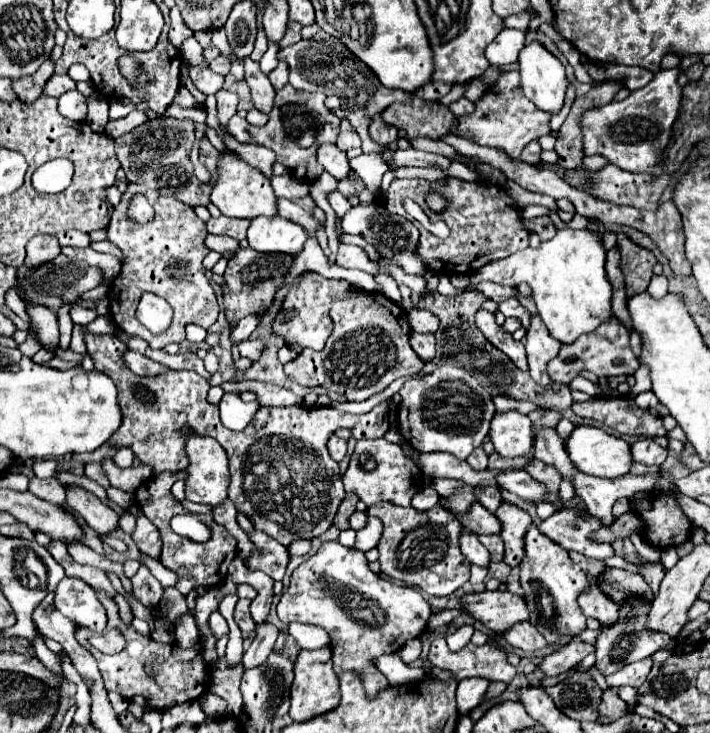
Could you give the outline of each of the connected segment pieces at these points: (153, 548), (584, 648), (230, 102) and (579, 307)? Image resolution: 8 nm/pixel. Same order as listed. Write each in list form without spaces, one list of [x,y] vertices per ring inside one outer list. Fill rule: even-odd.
[[[140,516],[136,520],[136,528],[132,532],[132,540],[138,546],[138,550],[150,558],[160,558],[160,550],[162,550],[162,540],[158,530],[152,526],[152,522],[144,516]]]
[[[572,638],[564,648],[560,648],[558,652],[542,658],[540,668],[546,672],[546,676],[558,676],[564,674],[568,670],[572,670],[582,658],[586,658],[588,654],[592,654],[596,648],[594,644],[586,644],[580,638]]]
[[[220,90],[220,92],[216,92],[216,98],[218,98],[218,120],[220,120],[222,130],[228,134],[228,122],[236,114],[238,94],[228,92],[228,90]]]
[[[562,228],[556,236],[538,248],[526,248],[502,262],[492,262],[470,274],[471,284],[492,280],[504,286],[518,286],[522,282],[532,286],[534,302],[540,318],[544,320],[550,336],[560,344],[574,344],[578,336],[594,332],[602,322],[608,322],[612,314],[612,284],[604,272],[606,250],[598,240],[598,234],[588,230]]]

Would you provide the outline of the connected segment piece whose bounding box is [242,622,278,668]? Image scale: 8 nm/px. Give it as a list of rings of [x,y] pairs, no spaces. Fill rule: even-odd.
[[[264,622],[262,626],[256,626],[256,638],[252,646],[244,652],[244,658],[242,658],[244,668],[256,668],[262,662],[266,662],[266,658],[274,650],[276,638],[278,638],[278,630],[272,624]]]

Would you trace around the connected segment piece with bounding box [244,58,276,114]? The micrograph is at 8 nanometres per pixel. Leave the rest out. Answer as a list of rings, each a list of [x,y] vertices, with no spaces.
[[[246,58],[244,62],[246,62],[246,82],[248,82],[250,90],[252,90],[254,108],[260,110],[262,114],[270,114],[276,90],[270,86],[268,76],[260,70],[258,62],[252,62],[250,58]]]

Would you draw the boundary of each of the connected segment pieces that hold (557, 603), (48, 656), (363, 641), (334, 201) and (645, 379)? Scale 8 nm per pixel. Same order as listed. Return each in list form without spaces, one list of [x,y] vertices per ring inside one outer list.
[[[532,524],[526,534],[526,558],[520,566],[520,584],[530,610],[530,622],[534,622],[548,644],[558,644],[562,636],[578,636],[586,630],[586,616],[578,606],[578,596],[588,590],[588,578],[582,568],[570,560],[566,550],[538,532],[536,524]]]
[[[38,636],[36,639],[32,641],[32,645],[36,652],[38,659],[45,664],[45,666],[51,671],[54,672],[56,675],[62,674],[62,669],[60,663],[55,655],[51,650],[47,648],[44,643],[43,637]]]
[[[324,542],[316,556],[300,564],[290,578],[290,588],[278,602],[278,618],[286,624],[316,624],[330,632],[334,650],[334,672],[358,670],[368,696],[386,688],[388,680],[378,670],[366,670],[366,662],[376,656],[400,650],[406,640],[418,638],[426,630],[430,606],[416,588],[396,586],[368,568],[360,550],[348,550],[338,542]]]
[[[330,192],[328,196],[328,202],[330,202],[330,206],[332,206],[332,210],[336,212],[336,216],[340,216],[342,218],[342,214],[346,214],[348,210],[350,210],[350,202],[340,194],[340,192]]]
[[[640,366],[634,376],[636,376],[636,384],[634,384],[634,388],[632,388],[632,394],[626,396],[626,398],[630,398],[630,400],[632,400],[638,392],[650,390],[650,368],[648,368],[648,366]]]

